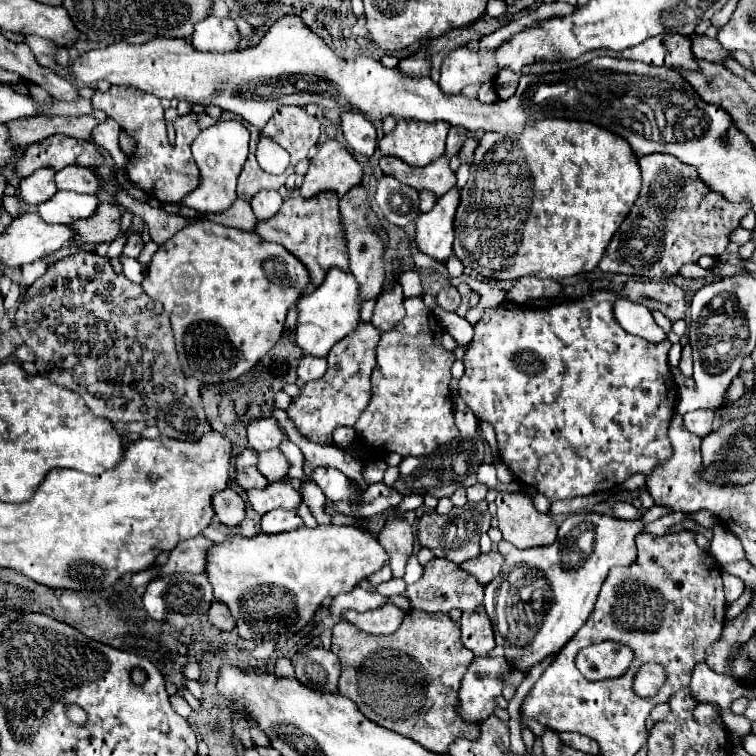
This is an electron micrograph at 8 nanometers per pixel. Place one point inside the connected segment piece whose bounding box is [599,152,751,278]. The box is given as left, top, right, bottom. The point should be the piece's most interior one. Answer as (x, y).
(693, 221)

